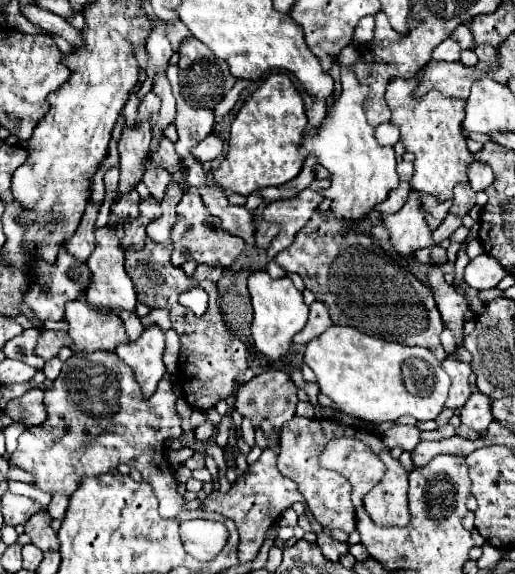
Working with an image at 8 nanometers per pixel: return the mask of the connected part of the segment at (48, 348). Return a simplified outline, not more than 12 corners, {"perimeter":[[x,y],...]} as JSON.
{"perimeter":[[41,331],[35,355],[57,357],[71,339],[61,331]]}

